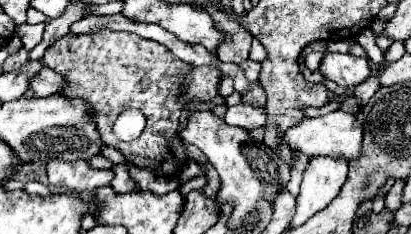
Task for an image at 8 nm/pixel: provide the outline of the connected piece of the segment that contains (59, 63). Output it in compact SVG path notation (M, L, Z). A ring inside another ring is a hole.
M98 30L86 34L66 34L56 40L44 54L42 62L56 72L68 76L68 88L62 90L68 98L84 98L94 108L94 120L106 146L120 150L128 162L138 168L154 168L162 176L176 176L184 162L184 146L178 136L180 112L186 102L212 100L218 94L220 72L212 66L190 68L180 58L172 56L162 44L144 40L130 32ZM186 84L186 94L180 96L180 86ZM124 108L138 108L146 116L146 128L140 138L122 142L114 136L112 126Z

